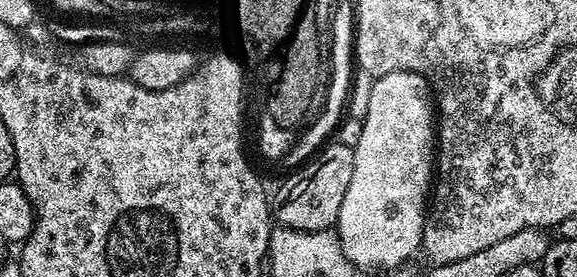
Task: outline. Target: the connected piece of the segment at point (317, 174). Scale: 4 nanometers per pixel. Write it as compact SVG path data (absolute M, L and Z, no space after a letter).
M328 142L324 144L322 148L307 163L303 165L295 173L296 181L293 182L292 185L288 188L288 197L285 198L284 201L281 202L280 205L275 205L274 208L274 220L277 225L283 226L285 228L293 228L294 230L298 230L299 232L326 232L329 231L335 225L336 219L338 218L338 214L342 210L342 198L346 198L346 190L350 187L350 178L354 175L354 154L356 153L355 148L351 148L350 146L346 146L339 142Z

